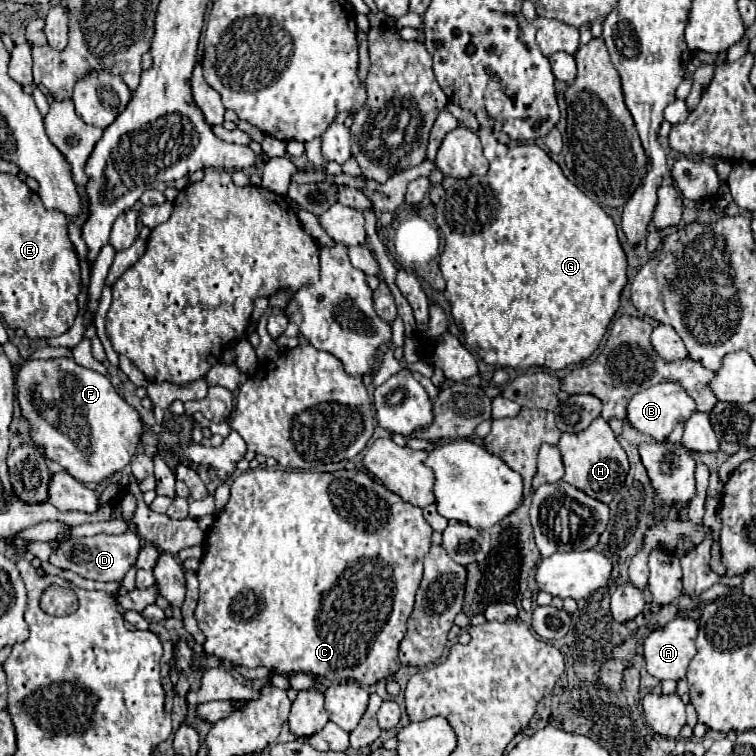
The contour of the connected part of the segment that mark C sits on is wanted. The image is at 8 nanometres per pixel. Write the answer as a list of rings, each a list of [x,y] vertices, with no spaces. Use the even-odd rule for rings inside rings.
[[[259,467],[259,469],[253,469],[253,471],[245,471],[241,475],[235,477],[235,481],[231,483],[231,499],[227,501],[225,509],[215,517],[213,525],[207,529],[207,535],[205,535],[205,553],[201,557],[201,563],[199,563],[199,569],[197,569],[197,579],[199,579],[199,603],[197,603],[197,609],[195,609],[195,619],[197,619],[197,625],[199,629],[203,631],[205,635],[205,643],[203,643],[203,649],[211,655],[217,655],[217,657],[223,657],[235,665],[243,665],[243,667],[267,667],[271,673],[283,673],[283,675],[295,675],[295,673],[307,673],[307,675],[319,675],[319,677],[325,677],[333,683],[343,683],[343,681],[357,681],[361,685],[375,685],[383,679],[393,679],[397,669],[401,667],[399,663],[399,645],[401,645],[401,639],[405,637],[405,627],[407,627],[407,619],[413,611],[413,605],[415,605],[415,593],[417,593],[417,587],[421,583],[421,575],[423,575],[423,557],[427,555],[429,547],[431,547],[431,533],[433,529],[429,527],[429,523],[423,519],[423,513],[419,507],[413,507],[409,503],[405,503],[399,495],[391,493],[387,487],[383,487],[381,483],[377,483],[373,477],[369,477],[367,471],[363,469],[351,469],[351,471],[335,471],[335,473],[305,473],[305,471],[283,471],[283,469],[267,469],[267,467]]]

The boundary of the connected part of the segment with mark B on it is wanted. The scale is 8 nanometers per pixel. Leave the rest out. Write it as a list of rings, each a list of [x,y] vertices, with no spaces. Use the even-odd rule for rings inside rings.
[[[659,383],[659,385],[653,385],[645,391],[639,391],[637,395],[633,395],[633,399],[629,401],[627,405],[627,421],[637,429],[641,431],[643,435],[649,435],[657,441],[663,441],[665,437],[669,437],[669,433],[673,431],[675,423],[679,419],[689,419],[691,413],[695,411],[695,401],[685,393],[685,389],[677,383]]]

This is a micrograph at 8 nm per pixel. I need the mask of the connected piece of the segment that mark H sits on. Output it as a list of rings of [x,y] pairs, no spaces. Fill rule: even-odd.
[[[597,417],[585,431],[577,435],[561,435],[561,441],[557,443],[563,463],[565,463],[565,475],[563,481],[573,485],[575,489],[583,491],[585,495],[601,501],[601,503],[611,503],[617,491],[621,489],[621,483],[625,481],[625,475],[629,471],[627,455],[623,447],[619,445],[615,433],[611,431],[609,423],[603,417]]]

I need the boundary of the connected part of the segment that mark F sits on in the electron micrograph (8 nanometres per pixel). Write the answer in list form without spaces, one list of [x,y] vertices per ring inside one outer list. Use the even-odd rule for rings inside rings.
[[[29,359],[19,375],[19,405],[31,425],[31,441],[45,447],[51,461],[57,461],[81,483],[103,483],[131,463],[143,433],[141,415],[127,405],[111,381],[91,369],[79,367],[73,359]]]

